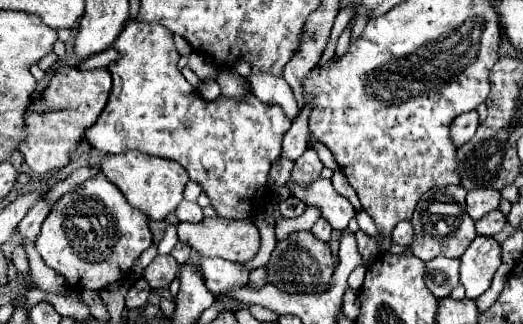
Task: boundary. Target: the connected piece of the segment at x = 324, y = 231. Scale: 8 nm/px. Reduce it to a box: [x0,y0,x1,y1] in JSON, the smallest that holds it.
[312,219,332,241]

